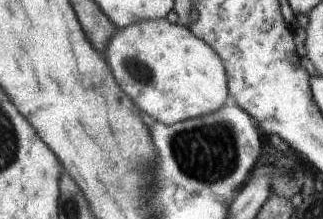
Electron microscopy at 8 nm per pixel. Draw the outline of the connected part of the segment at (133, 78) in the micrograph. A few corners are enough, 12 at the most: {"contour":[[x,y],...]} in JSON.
{"contour":[[167,18],[101,53],[136,108],[168,127],[229,98],[220,56]]}

